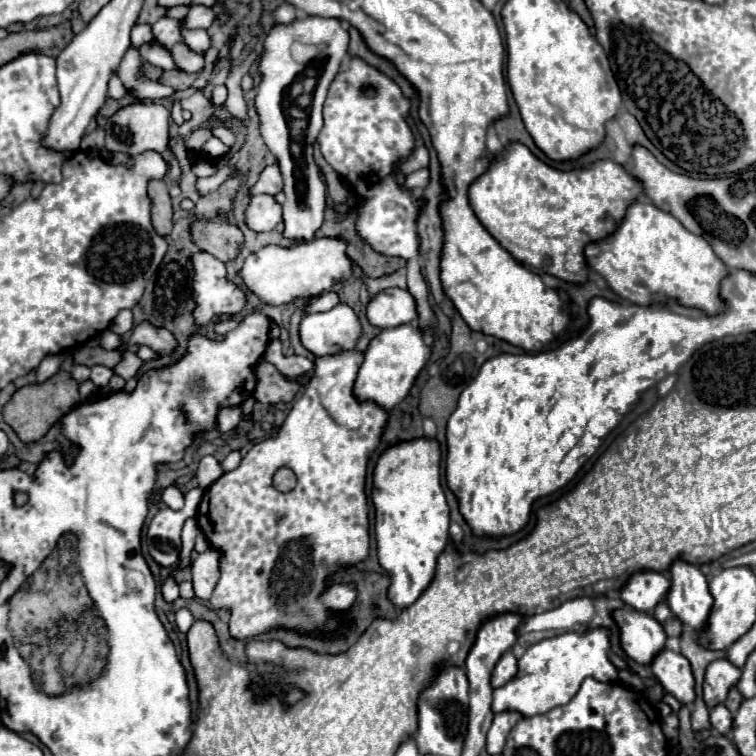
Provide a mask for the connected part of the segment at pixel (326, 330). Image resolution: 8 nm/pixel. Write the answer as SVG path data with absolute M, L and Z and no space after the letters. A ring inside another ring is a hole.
M339 304L329 312L303 316L299 334L303 346L319 358L353 350L363 328L357 314L347 304Z

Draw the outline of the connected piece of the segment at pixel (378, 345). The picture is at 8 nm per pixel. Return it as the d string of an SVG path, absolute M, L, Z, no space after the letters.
M409 324L381 330L363 352L365 358L363 358L363 364L357 372L355 386L353 386L355 398L359 402L371 400L383 410L391 410L395 404L399 404L407 396L407 392L413 386L413 380L417 378L421 368L427 364L429 354L431 354L431 348L425 346L423 334L411 328Z

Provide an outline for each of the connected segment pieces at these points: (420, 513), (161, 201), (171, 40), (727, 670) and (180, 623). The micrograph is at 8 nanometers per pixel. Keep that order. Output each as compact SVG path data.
M413 438L389 446L373 470L371 500L375 504L375 538L381 568L391 576L389 602L405 610L429 588L435 578L437 558L449 540L449 506L439 482L439 442L435 438Z
M149 180L147 192L149 192L149 198L151 198L153 226L159 234L167 236L173 228L173 222L171 222L173 210L171 210L171 198L169 198L165 180Z
M161 18L157 24L153 24L153 34L155 34L155 42L169 50L173 44L181 42L181 26L179 26L179 20Z
M719 658L707 666L703 682L703 700L707 708L713 708L727 698L727 692L739 680L739 674L741 670L727 658Z
M187 608L177 610L177 628L179 628L183 634L189 632L189 628L193 626L193 622L195 622L195 618L193 618L193 614L191 614Z

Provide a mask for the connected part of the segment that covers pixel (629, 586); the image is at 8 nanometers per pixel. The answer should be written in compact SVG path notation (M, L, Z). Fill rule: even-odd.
M639 570L629 576L625 586L619 590L621 600L635 610L651 610L665 598L669 590L669 576L665 572Z

